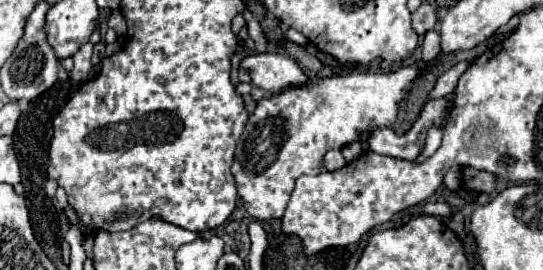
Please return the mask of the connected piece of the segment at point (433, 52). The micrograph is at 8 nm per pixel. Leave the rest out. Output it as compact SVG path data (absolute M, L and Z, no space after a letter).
M430 30L426 32L422 42L422 60L432 60L438 56L438 52L440 52L440 34Z

